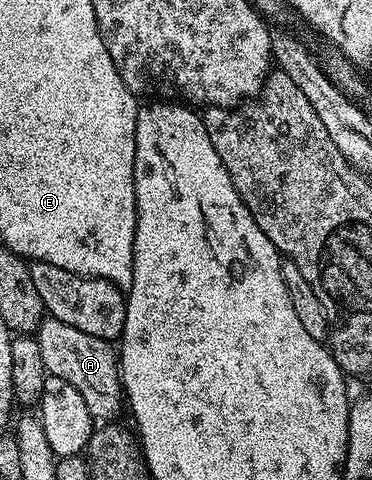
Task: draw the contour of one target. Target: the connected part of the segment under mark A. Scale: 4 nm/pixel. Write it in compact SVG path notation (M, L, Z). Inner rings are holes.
M50 318L44 319L39 325L37 339L41 346L41 362L45 362L47 375L65 378L69 386L75 387L81 398L85 398L85 406L89 406L89 414L96 421L114 421L119 407L125 404L116 349L108 341L77 330L77 326Z

